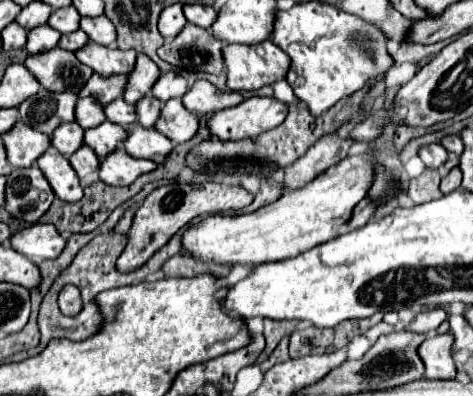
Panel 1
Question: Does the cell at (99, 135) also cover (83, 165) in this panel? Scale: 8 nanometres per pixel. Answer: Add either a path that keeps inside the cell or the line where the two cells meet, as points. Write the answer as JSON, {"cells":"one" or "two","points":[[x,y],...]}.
{"cells":"two","points":[[83,143],[86,143],[88,146],[90,146],[90,148],[92,148],[92,150],[98,155],[98,158],[101,159]]}

